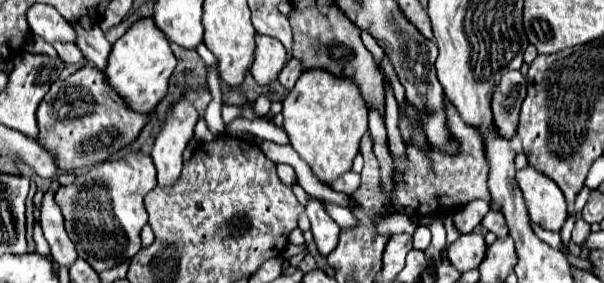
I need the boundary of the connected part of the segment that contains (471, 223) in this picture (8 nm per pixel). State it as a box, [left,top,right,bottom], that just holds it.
[454,200,490,232]

